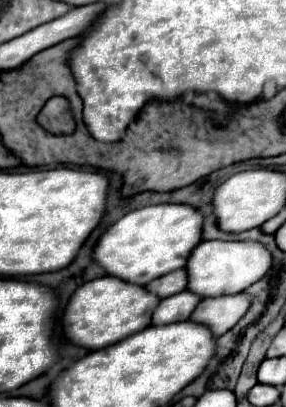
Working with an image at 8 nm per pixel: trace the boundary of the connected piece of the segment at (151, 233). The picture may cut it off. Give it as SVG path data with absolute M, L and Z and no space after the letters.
M161 203L135 209L109 227L95 247L95 261L113 277L147 285L155 277L183 269L191 251L203 241L203 213L183 203Z

